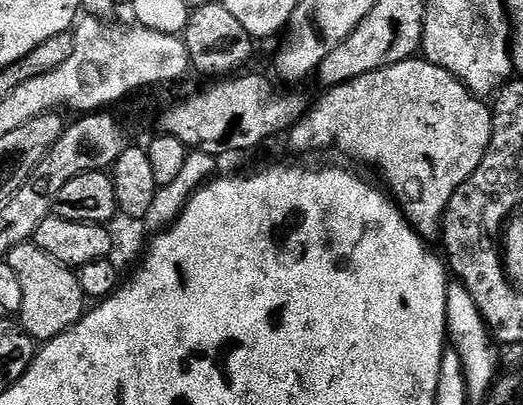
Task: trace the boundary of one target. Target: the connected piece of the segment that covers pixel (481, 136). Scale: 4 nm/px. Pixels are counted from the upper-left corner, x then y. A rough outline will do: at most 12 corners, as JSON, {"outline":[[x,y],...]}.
{"outline":[[424,56],[330,86],[287,131],[381,173],[426,240],[492,109]]}

